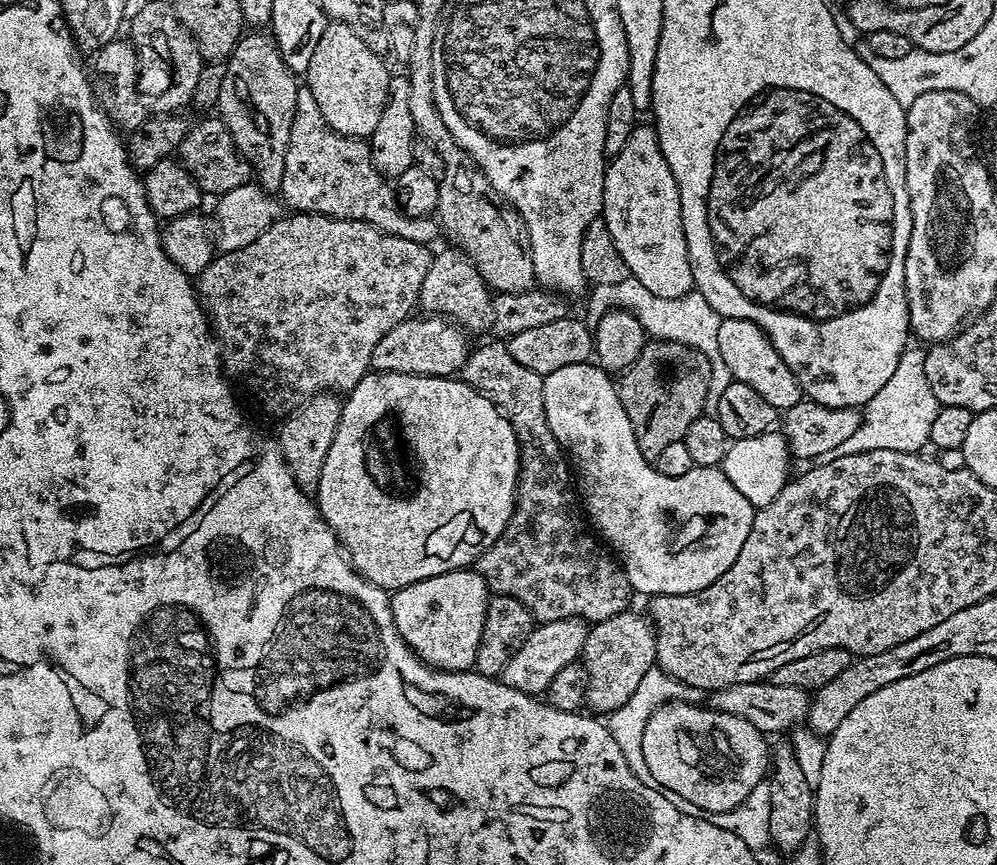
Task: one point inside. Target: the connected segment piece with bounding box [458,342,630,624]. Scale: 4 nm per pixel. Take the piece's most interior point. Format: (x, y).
(544, 558)

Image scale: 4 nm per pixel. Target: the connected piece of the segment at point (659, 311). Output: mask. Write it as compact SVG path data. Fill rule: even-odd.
M631 278L614 282L614 286L598 284L591 291L588 316L586 315L589 325L595 326L613 308L623 308L624 311L634 314L634 318L638 318L638 322L649 337L685 344L706 356L710 362L710 382L704 415L715 416L722 393L726 390L726 386L732 384L733 379L730 370L726 370L726 362L722 362L722 353L718 351L718 326L722 317L712 309L710 302L706 302L706 298L702 298L702 294L695 290L686 293L682 298L658 298L658 294L650 294L650 290L642 286L642 282Z

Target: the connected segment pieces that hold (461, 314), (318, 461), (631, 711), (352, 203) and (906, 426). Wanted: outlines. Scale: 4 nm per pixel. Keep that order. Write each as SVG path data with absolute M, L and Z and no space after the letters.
M456 250L451 251L437 251L433 255L430 270L426 270L426 278L422 282L419 307L425 313L439 314L459 324L469 333L484 332L487 328L489 331L494 324L494 293L467 256Z
M319 392L310 398L301 408L283 417L278 435L280 452L284 456L286 466L294 478L294 482L303 492L315 493L318 482L322 478L322 466L326 463L326 454L330 454L330 445L334 443L334 434L338 430L338 418L342 400L331 392Z
M654 666L642 674L642 682L638 682L638 687L622 706L618 706L613 712L607 713L606 723L610 734L614 737L614 743L617 744L618 750L622 750L622 758L626 758L626 766L642 782L642 786L657 787L654 782L654 774L646 767L646 757L642 755L642 733L646 730L646 722L650 722L650 714L658 710L658 706L679 702L681 704L700 704L702 693L698 686L688 686L686 682L675 680L670 674L666 674L659 666Z
M307 86L297 87L296 90L290 142L286 146L286 162L278 192L283 203L287 207L289 204L289 209L297 212L313 212L330 218L361 220L386 234L394 234L398 238L407 238L409 242L429 246L435 245L435 240L441 239L442 236L442 229L432 216L411 216L400 209L393 185L374 166L371 143L359 136L343 136L334 131L326 122L326 118L322 118L318 102L314 102L314 94L310 94Z
M909 346L898 358L894 374L886 381L886 386L876 389L874 395L863 405L862 419L858 430L842 446L832 450L832 456L862 454L866 450L898 450L899 452L921 451L920 447L930 440L930 426L942 405L934 398L930 390L930 381L926 378L926 351L923 347Z

